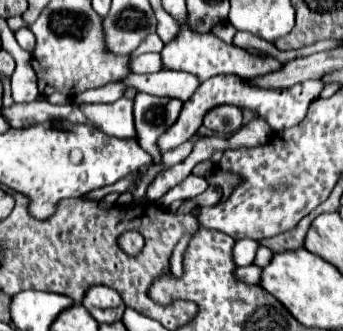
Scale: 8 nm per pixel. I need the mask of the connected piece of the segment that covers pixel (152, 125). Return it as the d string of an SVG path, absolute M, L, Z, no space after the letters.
M138 92L134 98L134 122L138 132L140 146L158 160L158 148L156 140L158 136L176 122L180 114L182 102L166 96L154 96L148 92Z

